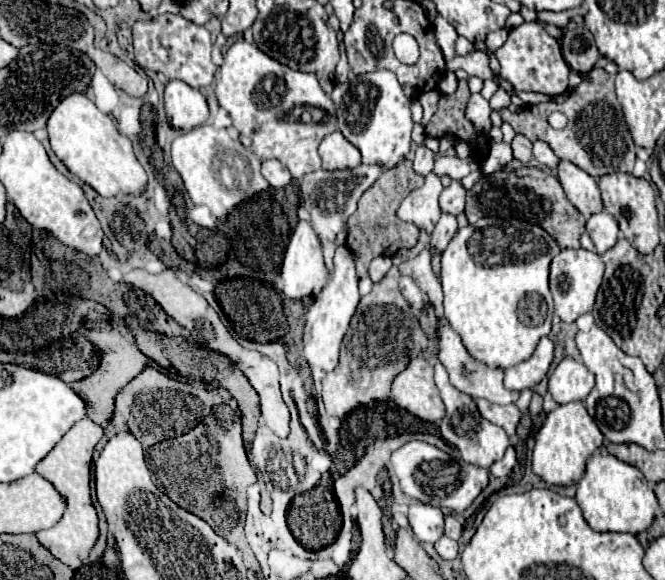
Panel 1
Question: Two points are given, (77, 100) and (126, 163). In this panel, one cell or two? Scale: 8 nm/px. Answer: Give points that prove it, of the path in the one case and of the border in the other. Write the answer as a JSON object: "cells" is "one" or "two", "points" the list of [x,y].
{"cells":"one","points":[[87,139]]}

